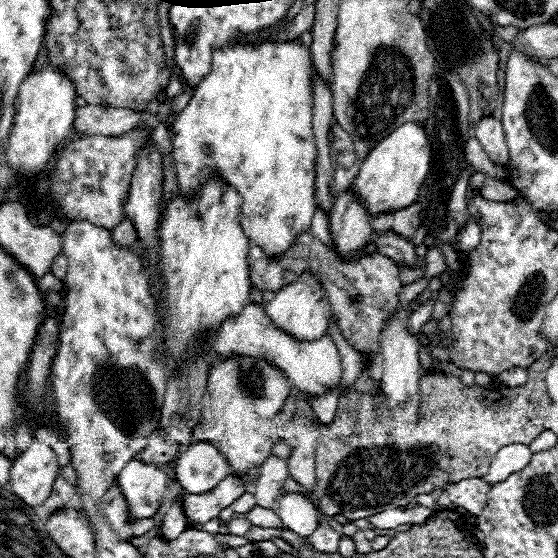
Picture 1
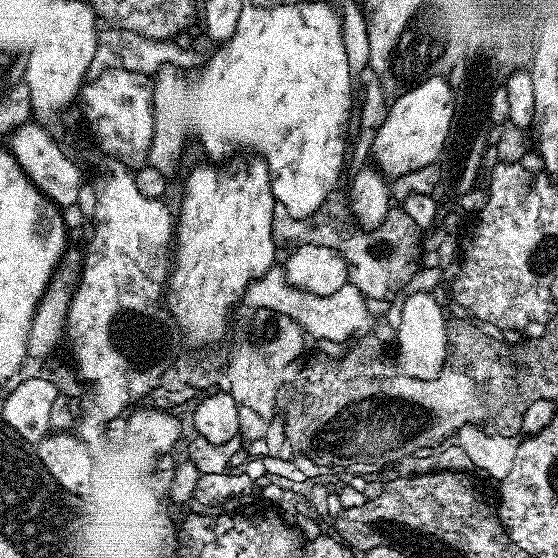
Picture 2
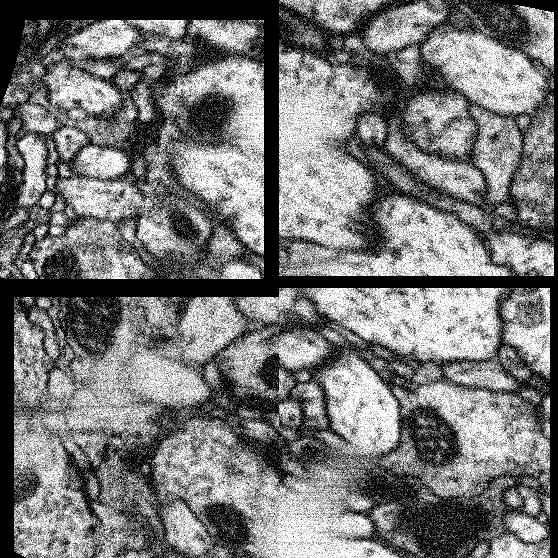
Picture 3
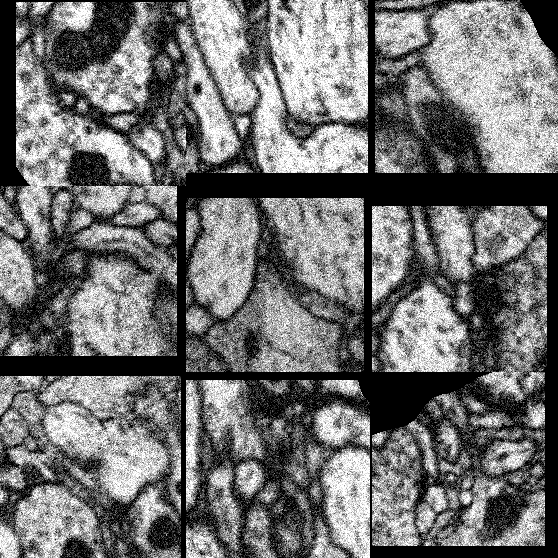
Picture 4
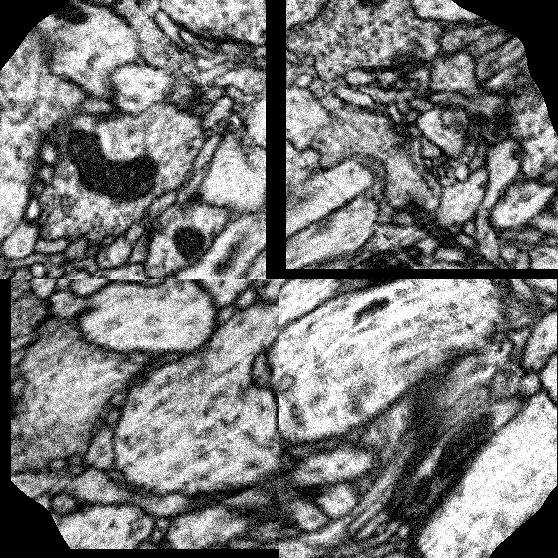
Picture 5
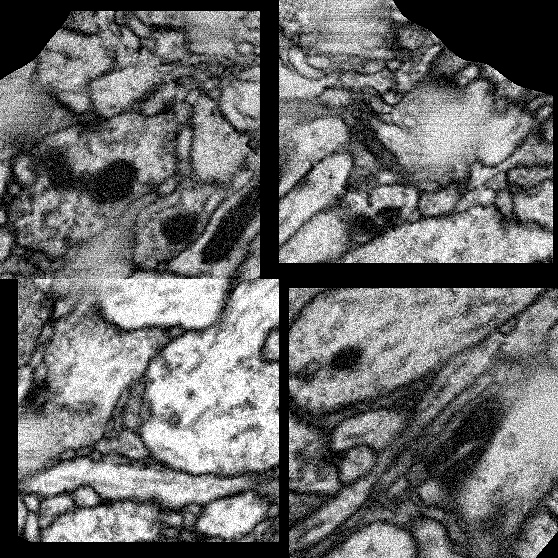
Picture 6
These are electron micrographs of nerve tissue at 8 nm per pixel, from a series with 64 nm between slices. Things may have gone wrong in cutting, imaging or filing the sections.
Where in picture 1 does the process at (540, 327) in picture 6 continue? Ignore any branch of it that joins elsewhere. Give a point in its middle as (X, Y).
(70, 532)

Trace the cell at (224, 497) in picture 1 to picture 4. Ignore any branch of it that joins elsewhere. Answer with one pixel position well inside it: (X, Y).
(59, 216)

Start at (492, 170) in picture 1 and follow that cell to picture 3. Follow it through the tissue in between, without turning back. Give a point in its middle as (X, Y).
(358, 503)

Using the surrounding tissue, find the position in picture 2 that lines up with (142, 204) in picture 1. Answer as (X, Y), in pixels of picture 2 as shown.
(169, 150)

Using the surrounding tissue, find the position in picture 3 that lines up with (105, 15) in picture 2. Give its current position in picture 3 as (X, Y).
(531, 133)

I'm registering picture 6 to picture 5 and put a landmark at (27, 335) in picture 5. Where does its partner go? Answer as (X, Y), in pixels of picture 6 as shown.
(38, 328)

